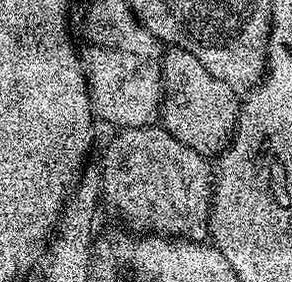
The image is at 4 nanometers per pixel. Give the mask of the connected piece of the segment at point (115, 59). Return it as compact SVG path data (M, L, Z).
M91 45L88 48L87 52L82 52L81 58L94 114L112 123L115 129L152 126L160 118L163 106L163 77L160 68L154 62L115 51L112 47Z

